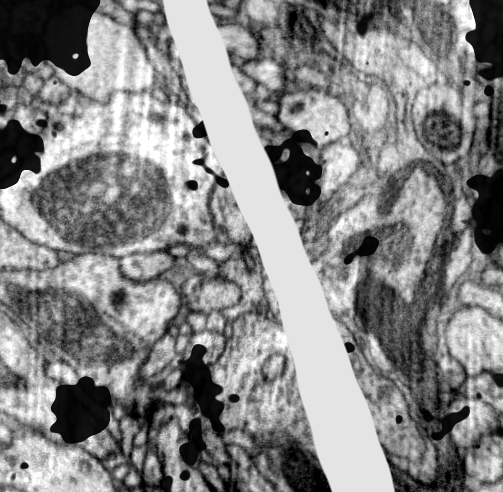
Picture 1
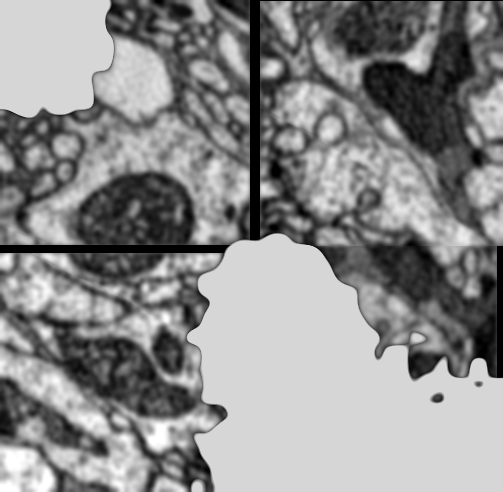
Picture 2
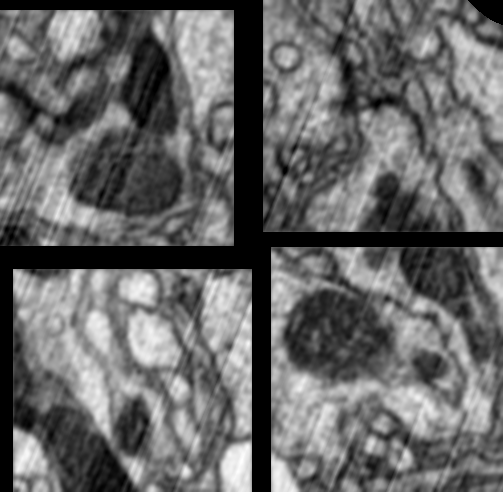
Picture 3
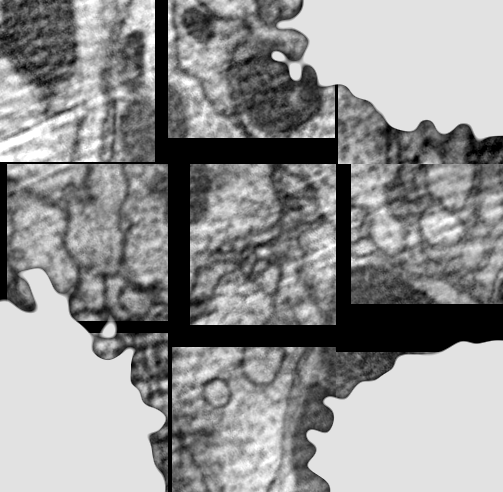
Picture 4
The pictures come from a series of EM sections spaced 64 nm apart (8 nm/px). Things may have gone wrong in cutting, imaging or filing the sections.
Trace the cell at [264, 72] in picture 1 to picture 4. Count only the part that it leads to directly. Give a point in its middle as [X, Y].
[430, 163]

